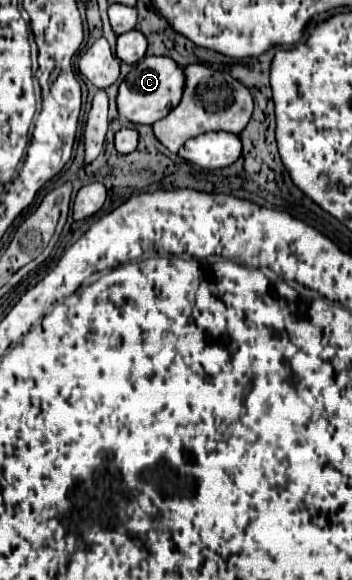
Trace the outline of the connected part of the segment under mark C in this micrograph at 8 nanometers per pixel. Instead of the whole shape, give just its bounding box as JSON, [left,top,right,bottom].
[118,56,186,124]

